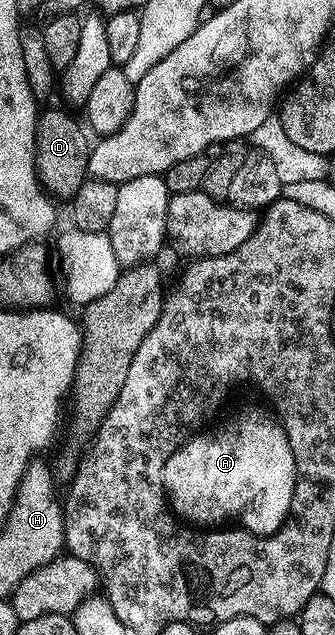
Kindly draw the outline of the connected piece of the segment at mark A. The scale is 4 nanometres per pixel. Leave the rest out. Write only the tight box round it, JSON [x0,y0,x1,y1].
[162,407,298,537]

